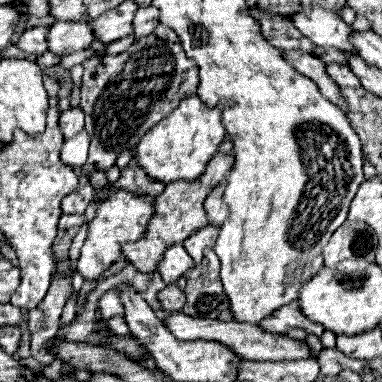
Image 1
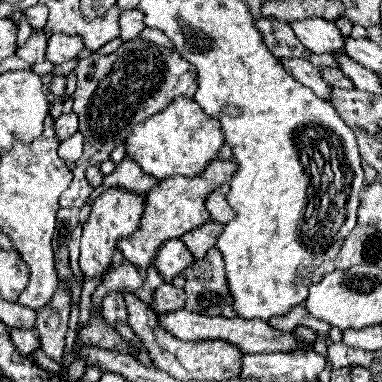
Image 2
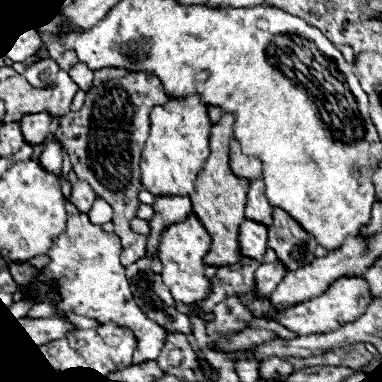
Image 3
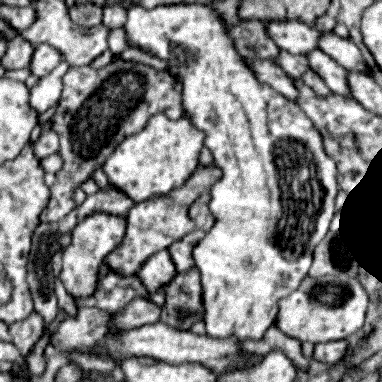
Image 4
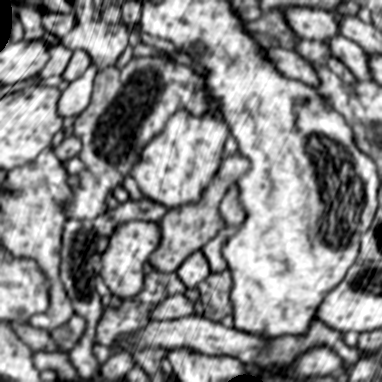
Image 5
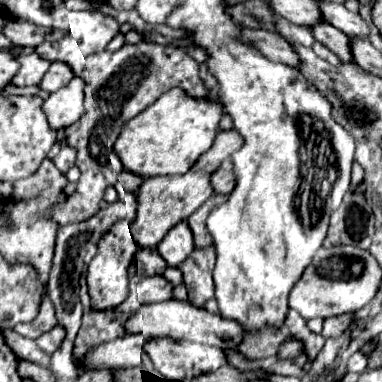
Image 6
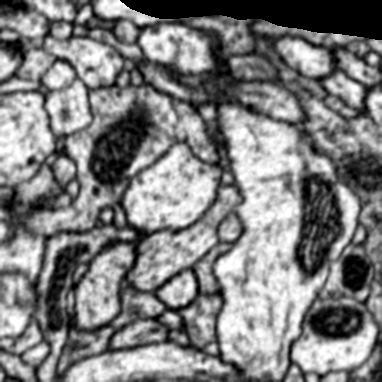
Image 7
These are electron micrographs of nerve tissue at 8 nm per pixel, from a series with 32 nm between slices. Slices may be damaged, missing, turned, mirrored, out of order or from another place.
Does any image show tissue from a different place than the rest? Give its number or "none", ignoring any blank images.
none

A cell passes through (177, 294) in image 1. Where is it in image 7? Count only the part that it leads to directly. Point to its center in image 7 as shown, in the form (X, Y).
(140, 332)

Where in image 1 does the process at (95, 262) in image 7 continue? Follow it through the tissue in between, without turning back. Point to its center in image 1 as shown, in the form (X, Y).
(122, 217)

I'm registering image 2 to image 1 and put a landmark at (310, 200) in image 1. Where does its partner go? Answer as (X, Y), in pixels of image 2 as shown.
(316, 203)

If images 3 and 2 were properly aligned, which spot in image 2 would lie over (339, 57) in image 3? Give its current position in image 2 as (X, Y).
(358, 176)

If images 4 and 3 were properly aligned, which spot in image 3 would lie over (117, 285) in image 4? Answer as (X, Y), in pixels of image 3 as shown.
(231, 273)

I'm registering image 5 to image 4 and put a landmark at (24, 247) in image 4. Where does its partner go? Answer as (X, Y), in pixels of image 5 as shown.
(57, 245)

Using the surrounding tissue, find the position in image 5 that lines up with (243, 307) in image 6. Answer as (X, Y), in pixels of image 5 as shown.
(259, 323)

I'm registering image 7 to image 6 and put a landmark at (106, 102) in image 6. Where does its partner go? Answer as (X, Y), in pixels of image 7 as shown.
(118, 143)

